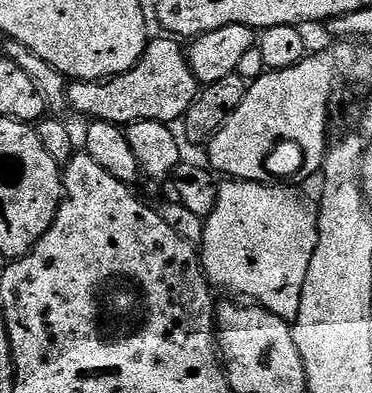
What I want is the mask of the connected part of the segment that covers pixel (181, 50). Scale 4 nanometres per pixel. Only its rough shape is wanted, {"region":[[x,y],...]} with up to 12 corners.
{"region":[[181,40],[128,71],[74,81],[71,110],[129,127],[181,122],[200,92]]}

